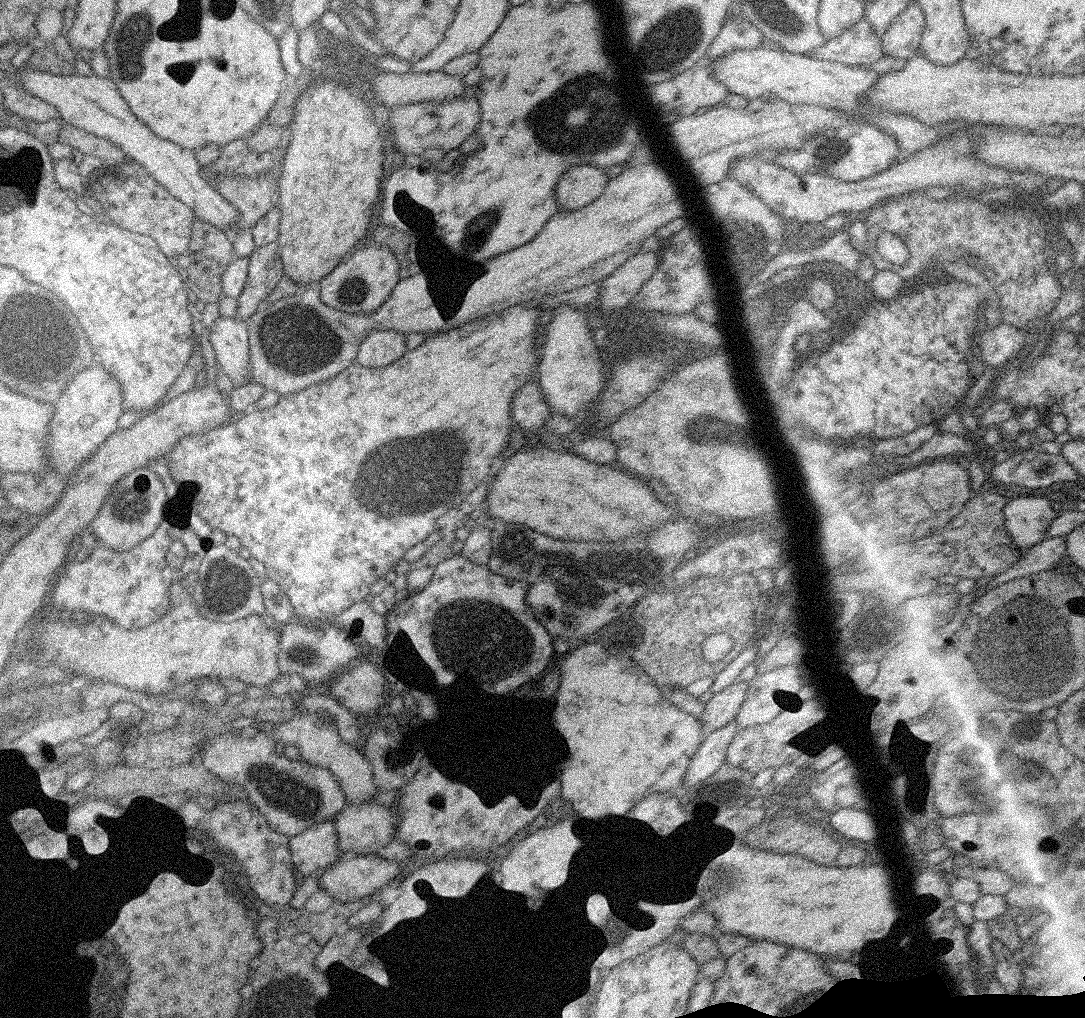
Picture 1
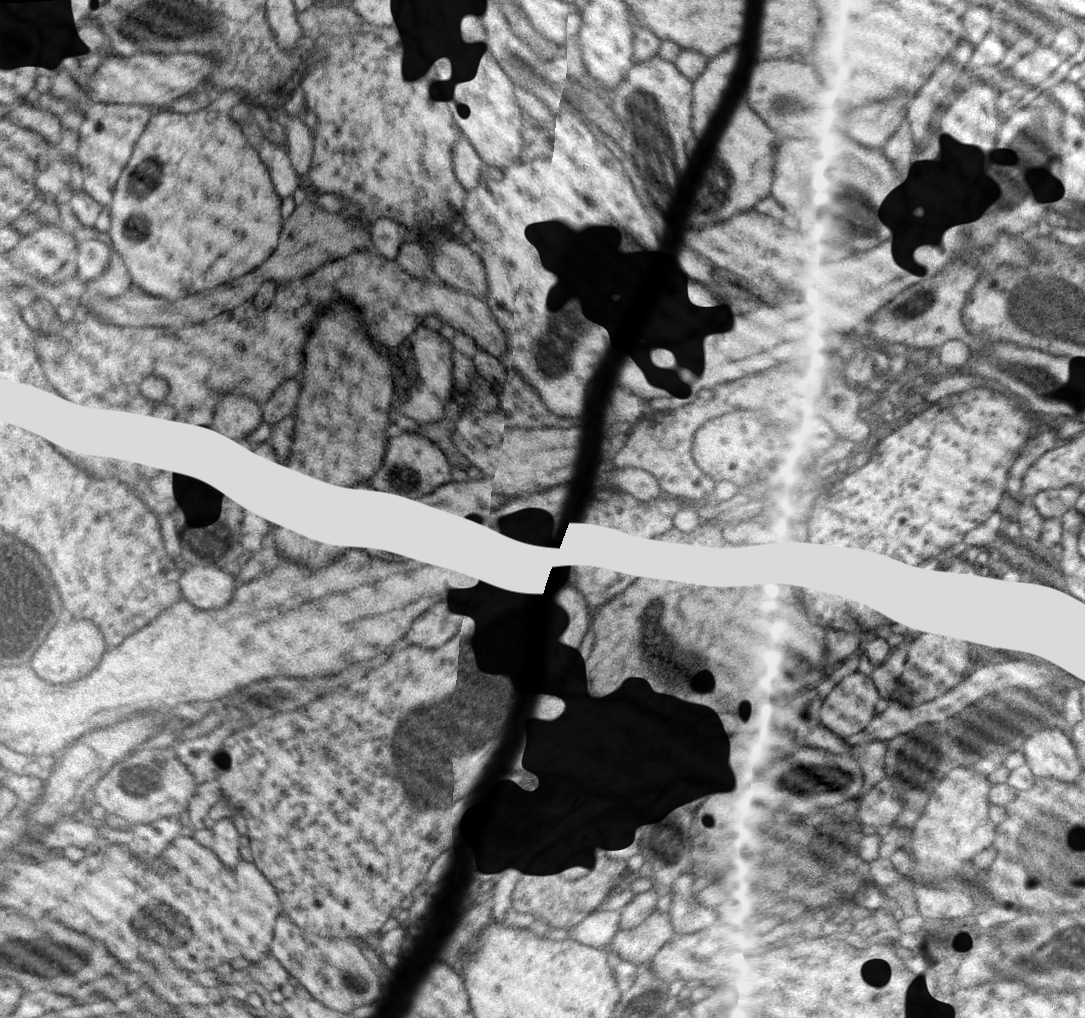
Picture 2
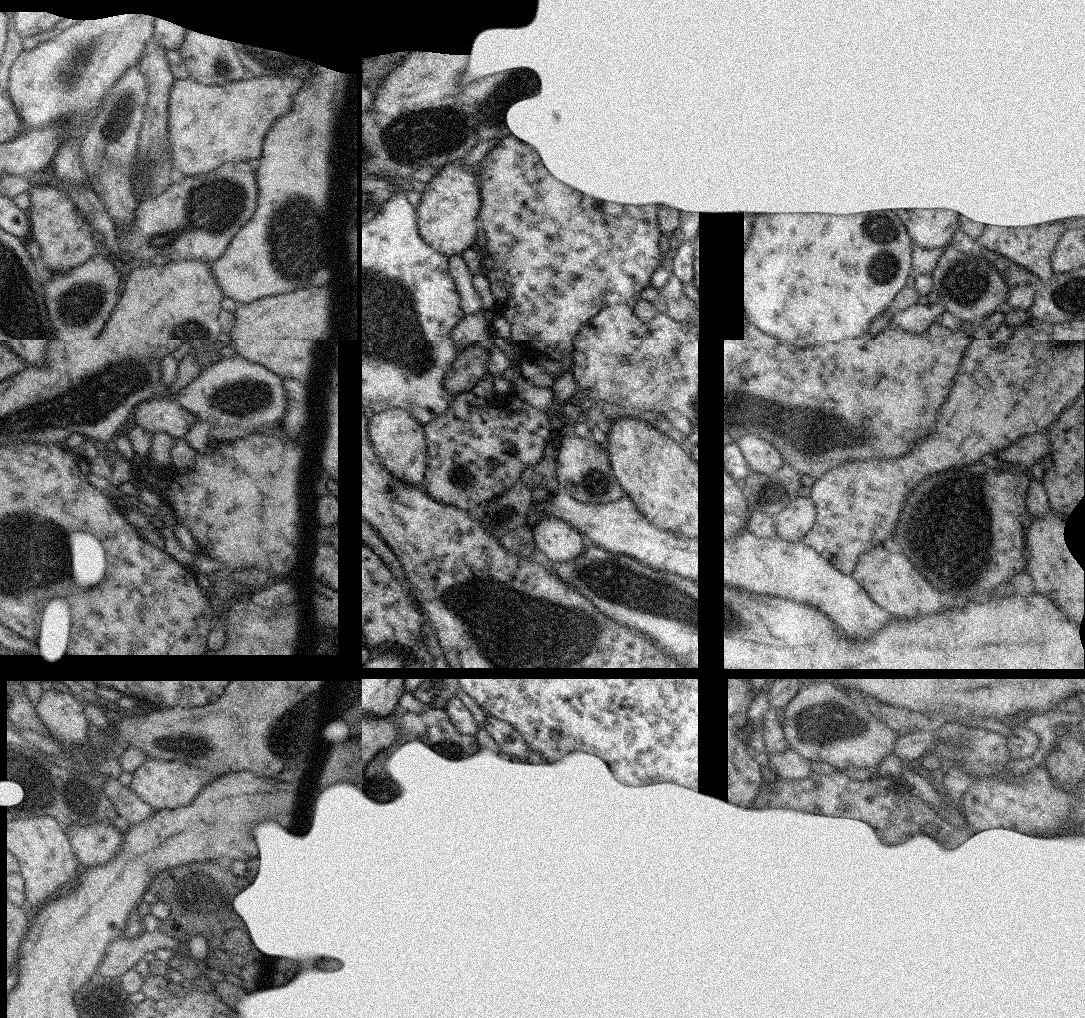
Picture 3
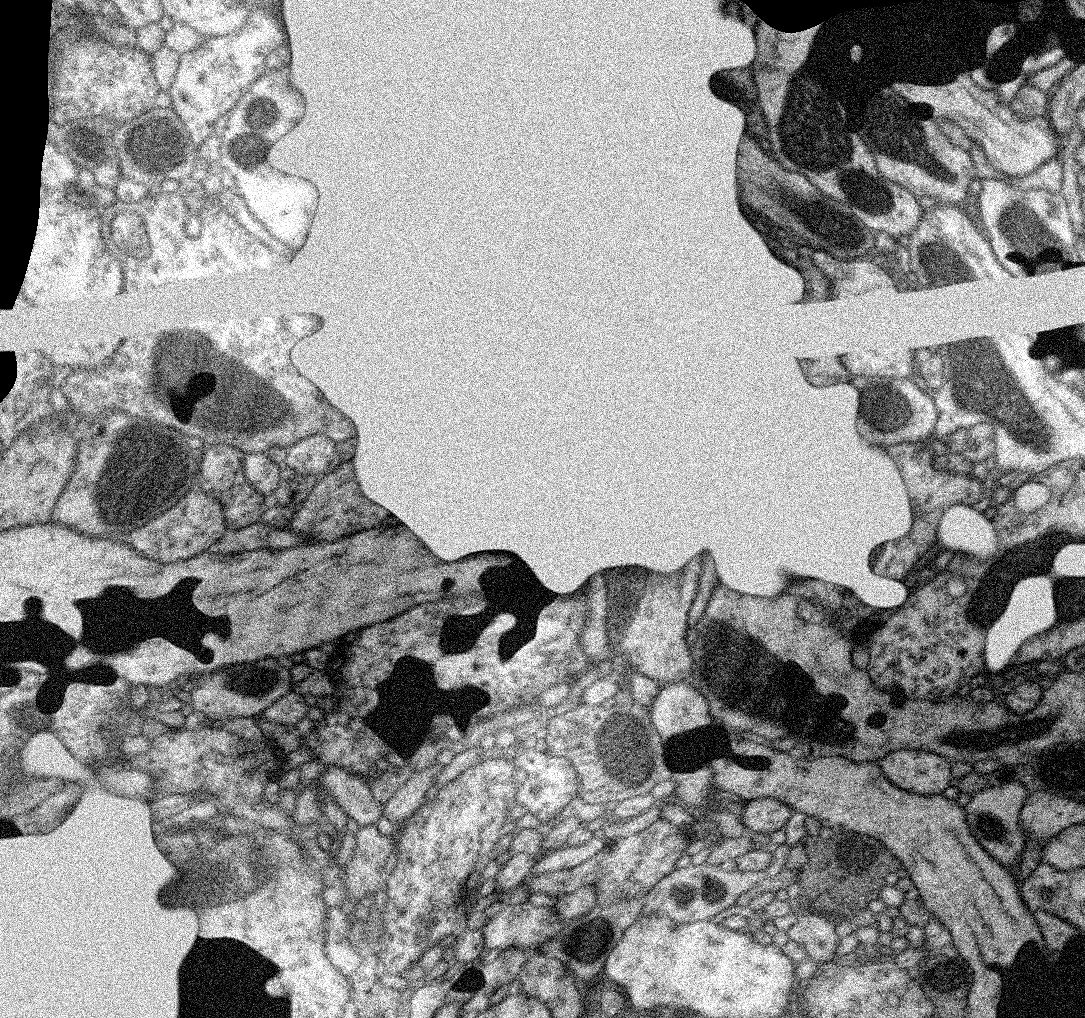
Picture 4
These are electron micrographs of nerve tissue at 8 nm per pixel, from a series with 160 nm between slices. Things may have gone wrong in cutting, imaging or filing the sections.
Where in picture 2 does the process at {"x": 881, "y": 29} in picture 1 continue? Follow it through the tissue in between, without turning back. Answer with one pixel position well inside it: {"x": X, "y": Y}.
{"x": 923, "y": 108}

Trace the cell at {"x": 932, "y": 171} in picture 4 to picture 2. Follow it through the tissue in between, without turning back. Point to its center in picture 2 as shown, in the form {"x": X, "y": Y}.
{"x": 786, "y": 92}

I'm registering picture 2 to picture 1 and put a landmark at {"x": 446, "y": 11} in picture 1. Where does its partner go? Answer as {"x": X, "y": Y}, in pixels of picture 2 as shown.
{"x": 420, "y": 149}

